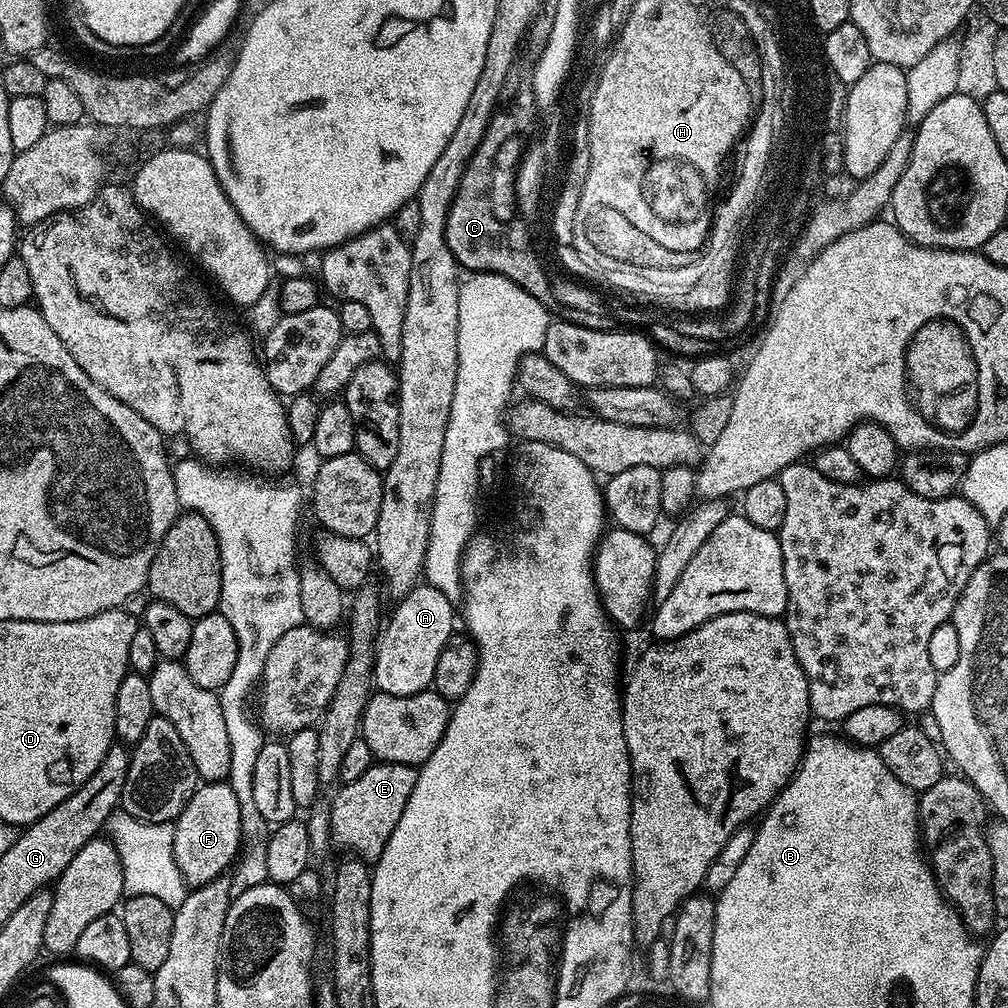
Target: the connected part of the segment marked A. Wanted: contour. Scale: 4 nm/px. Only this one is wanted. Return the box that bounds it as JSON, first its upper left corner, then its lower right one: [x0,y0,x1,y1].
[374,583,453,696]

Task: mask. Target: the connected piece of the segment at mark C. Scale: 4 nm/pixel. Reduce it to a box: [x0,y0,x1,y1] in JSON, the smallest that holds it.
[446,86,539,294]

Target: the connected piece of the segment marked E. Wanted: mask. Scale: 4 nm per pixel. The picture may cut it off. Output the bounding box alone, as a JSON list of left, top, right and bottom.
[328,762,417,865]

